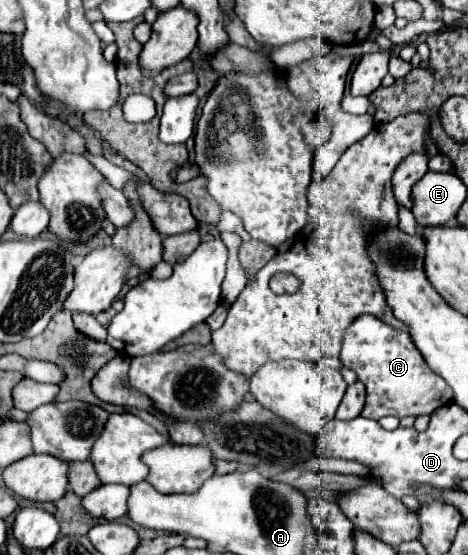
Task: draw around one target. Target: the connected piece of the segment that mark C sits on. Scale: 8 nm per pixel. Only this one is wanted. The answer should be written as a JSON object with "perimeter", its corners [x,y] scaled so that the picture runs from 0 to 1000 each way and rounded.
{"perimeter":[[[795,568],[765,571],[735,604],[726,650],[735,661],[761,668],[765,683],[782,694],[782,726],[774,751],[816,755],[825,748],[868,751],[868,748],[919,748],[927,737],[966,723],[966,705],[940,676],[919,668],[902,636],[885,625],[885,614],[868,596],[850,596],[816,582]]]}

